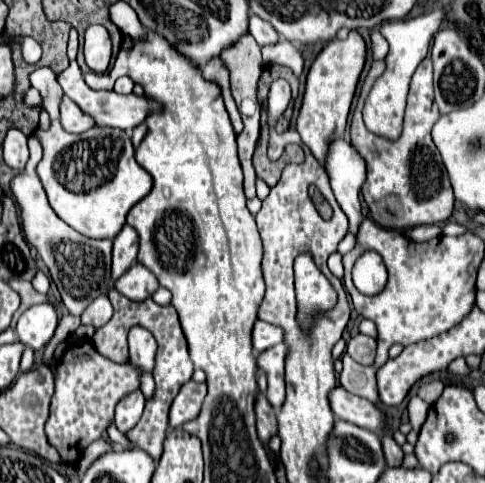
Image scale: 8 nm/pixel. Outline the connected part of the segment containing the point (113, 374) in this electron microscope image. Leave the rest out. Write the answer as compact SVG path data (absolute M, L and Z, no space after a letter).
M145 327L129 329L129 363L113 363L97 353L91 341L77 343L79 349L67 349L57 367L55 395L51 399L51 415L45 425L47 439L63 457L63 465L75 465L83 449L99 439L113 419L119 399L139 389L139 371L151 371L155 366L157 343Z

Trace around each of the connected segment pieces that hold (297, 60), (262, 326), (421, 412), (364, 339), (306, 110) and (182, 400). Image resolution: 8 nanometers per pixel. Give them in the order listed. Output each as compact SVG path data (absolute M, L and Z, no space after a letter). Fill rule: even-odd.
M281 39L279 43L262 47L262 58L266 65L280 64L287 65L293 69L295 75L301 75L303 71L303 57L295 43Z
M261 319L255 321L253 325L253 333L251 333L251 341L253 341L253 351L255 355L259 355L261 351L281 343L281 329L271 325L271 323L265 323Z
M411 397L411 401L408 403L408 415L409 423L413 427L413 431L419 431L427 417L427 411L429 411L429 405L425 401L421 401L419 397Z
M353 335L347 341L347 353L359 363L373 363L375 357L375 339L367 335Z
M349 31L347 39L333 39L329 41L313 59L307 81L305 81L305 93L303 103L297 115L297 131L301 135L301 141L313 151L313 155L323 163L327 155L327 147L333 139L343 137L347 127L347 115L351 109L353 93L359 81L359 75L363 71L365 63L365 43L363 37L357 31Z
M187 381L181 391L177 393L173 405L171 405L171 413L169 413L169 425L171 427L181 427L183 423L195 419L201 411L201 403L205 399L207 393L207 385L205 383L195 383L195 381Z

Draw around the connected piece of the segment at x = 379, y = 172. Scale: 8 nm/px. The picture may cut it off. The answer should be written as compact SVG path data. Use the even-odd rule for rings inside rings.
M373 59L371 69L361 85L359 101L351 119L351 145L359 151L359 155L367 163L367 181L361 187L363 199L371 211L371 217L377 225L385 229L409 229L417 225L445 223L453 211L453 189L441 163L441 155L431 139L431 129L439 119L439 111L433 101L433 67L431 59L423 59L411 79L409 101L407 101L407 119L403 125L403 133L397 141L389 141L385 137L373 135L361 117L361 109L365 97L373 85L373 81L383 73L383 61ZM393 199L393 201L389 201Z

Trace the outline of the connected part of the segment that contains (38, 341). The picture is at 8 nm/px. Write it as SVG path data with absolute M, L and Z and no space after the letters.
M39 303L29 307L17 321L17 337L21 343L29 345L31 349L43 349L57 327L57 311L47 303Z

